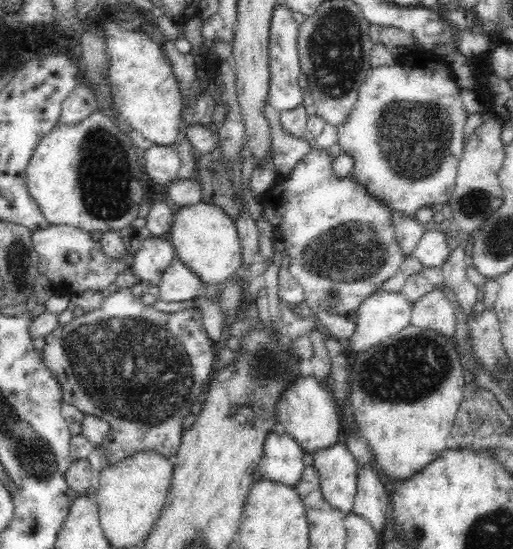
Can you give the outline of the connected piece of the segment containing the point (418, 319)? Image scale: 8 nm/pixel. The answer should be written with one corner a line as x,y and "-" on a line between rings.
439,287
424,292
412,301
411,324
420,328
431,328
454,339
454,308

